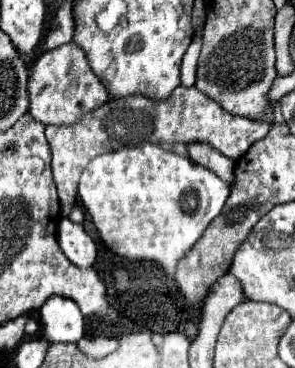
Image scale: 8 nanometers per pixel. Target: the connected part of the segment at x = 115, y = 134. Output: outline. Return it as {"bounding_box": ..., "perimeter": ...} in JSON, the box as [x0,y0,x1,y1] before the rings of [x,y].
{"bounding_box":[45,87,271,217],"perimeter":[[[177,87],[169,99],[151,101],[141,95],[131,95],[123,99],[109,99],[99,109],[83,115],[75,125],[49,125],[45,129],[45,137],[51,147],[51,169],[59,193],[61,217],[67,217],[77,203],[79,179],[85,165],[101,153],[119,151],[123,147],[135,147],[141,143],[207,143],[221,151],[229,159],[239,159],[245,151],[259,139],[263,139],[271,129],[267,121],[253,121],[247,117],[237,117],[207,95],[203,95],[197,87]]]}

